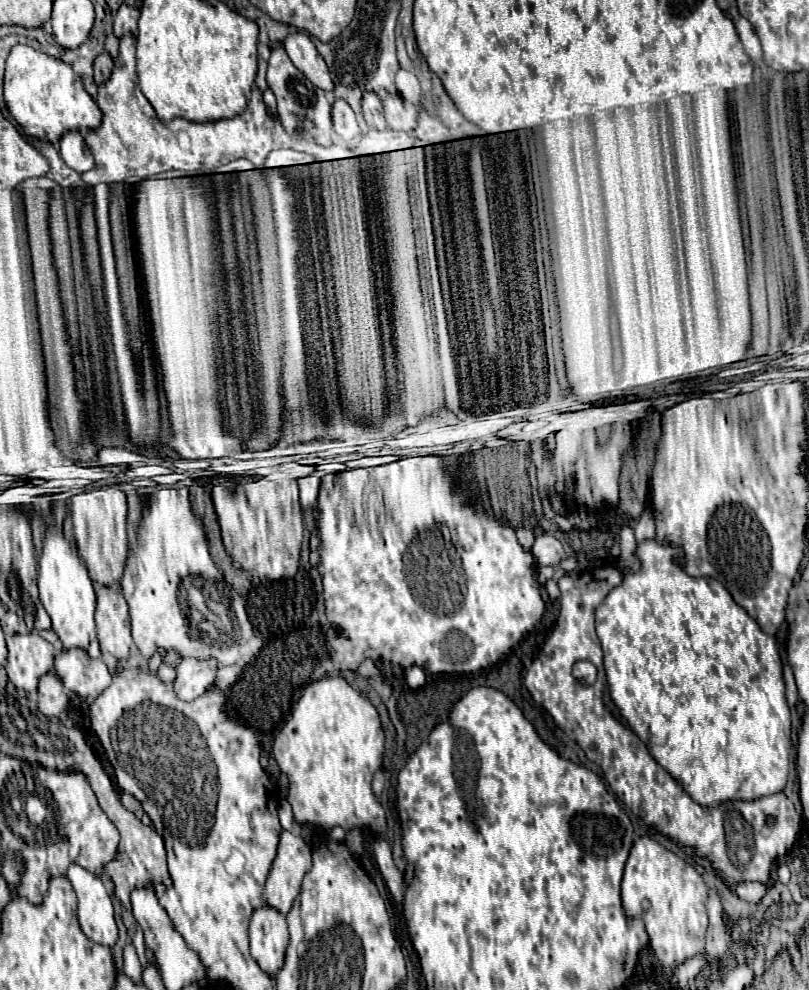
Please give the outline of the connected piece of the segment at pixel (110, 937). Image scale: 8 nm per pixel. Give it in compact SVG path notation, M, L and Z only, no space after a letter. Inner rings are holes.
M72 864L66 878L72 882L78 894L78 920L82 932L96 944L112 948L118 940L118 928L114 920L114 906L104 882L98 874Z

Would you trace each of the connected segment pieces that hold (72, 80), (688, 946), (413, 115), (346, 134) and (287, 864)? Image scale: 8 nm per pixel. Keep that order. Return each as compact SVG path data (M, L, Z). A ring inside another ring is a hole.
M24 44L14 46L6 60L4 104L28 138L46 140L52 144L56 144L68 130L92 130L102 122L100 108L90 98L82 78L74 74L72 66Z
M650 836L634 842L622 878L622 908L626 918L640 918L650 936L650 948L664 968L682 964L684 960L704 952L704 934L708 928L706 916L708 888L702 876L674 852L660 846ZM644 902L648 908L644 910Z
M388 94L384 100L384 116L392 130L404 130L412 132L416 128L418 120L418 108L406 100L402 100L398 94Z
M336 100L332 104L332 120L334 120L334 130L344 138L344 140L352 140L360 134L354 110L348 106L348 102L344 100Z
M282 830L278 854L266 880L264 902L282 914L288 914L294 898L300 892L302 878L310 868L312 858L308 844L302 840L302 836Z

